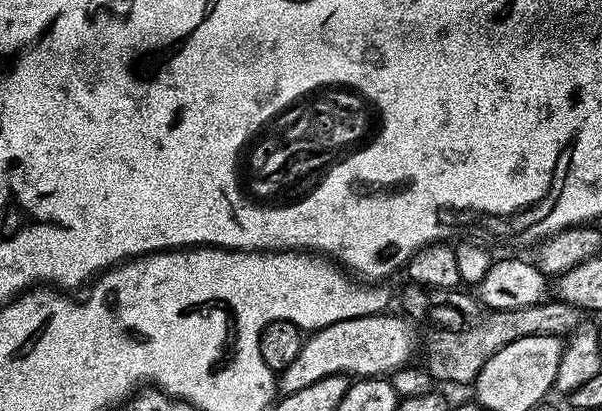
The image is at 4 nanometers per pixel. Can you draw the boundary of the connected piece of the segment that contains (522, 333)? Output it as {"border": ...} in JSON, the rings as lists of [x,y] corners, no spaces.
{"border":[[[548,299],[540,304],[514,310],[490,311],[471,329],[430,329],[426,338],[421,338],[420,353],[426,356],[424,368],[431,376],[442,381],[455,381],[458,385],[469,386],[478,372],[500,351],[500,347],[508,347],[508,343],[516,343],[516,339],[524,339],[528,335],[548,335],[565,338],[584,321],[584,311],[578,305],[566,301]]]}

